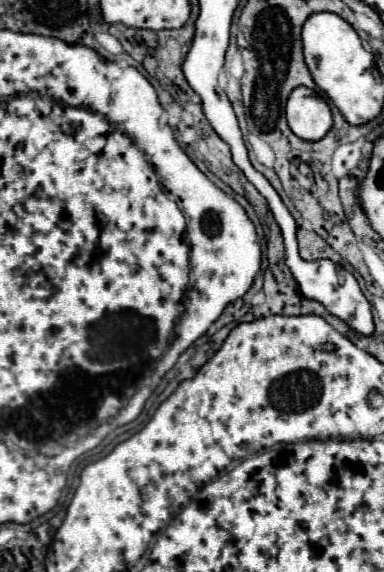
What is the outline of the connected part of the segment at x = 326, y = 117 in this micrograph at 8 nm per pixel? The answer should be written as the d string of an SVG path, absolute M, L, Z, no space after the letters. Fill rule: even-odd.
M298 87L290 93L286 103L286 119L290 129L306 141L322 139L332 127L328 103L308 87Z

